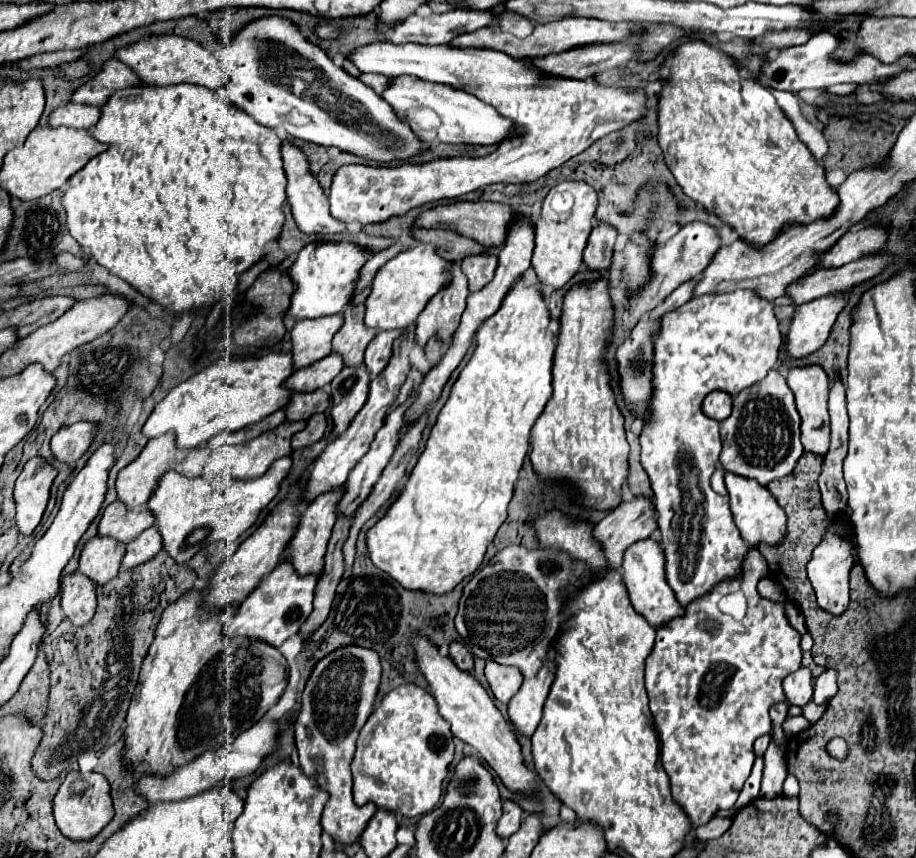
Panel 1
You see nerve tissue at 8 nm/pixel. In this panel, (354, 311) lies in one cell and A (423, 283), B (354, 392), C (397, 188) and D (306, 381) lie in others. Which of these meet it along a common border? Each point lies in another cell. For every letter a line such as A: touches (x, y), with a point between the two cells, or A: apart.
A: touches (364, 321)
B: touches (353, 366)
C: apart
D: touches (340, 356)

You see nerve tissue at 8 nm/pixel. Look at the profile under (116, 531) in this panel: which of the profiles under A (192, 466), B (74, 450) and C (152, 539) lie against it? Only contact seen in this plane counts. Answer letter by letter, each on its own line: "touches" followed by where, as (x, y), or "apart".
A: touches (127, 506)
B: apart
C: touches (141, 532)

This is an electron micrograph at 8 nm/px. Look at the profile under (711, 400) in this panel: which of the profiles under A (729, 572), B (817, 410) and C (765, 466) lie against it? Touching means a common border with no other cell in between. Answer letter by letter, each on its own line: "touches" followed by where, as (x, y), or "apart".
A: touches (704, 398)
B: apart
C: touches (731, 410)

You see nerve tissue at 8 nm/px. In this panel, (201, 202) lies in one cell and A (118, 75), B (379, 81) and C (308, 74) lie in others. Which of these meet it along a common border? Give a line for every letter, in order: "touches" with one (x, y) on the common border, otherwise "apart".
A: touches (121, 90)
B: apart
C: touches (252, 117)

